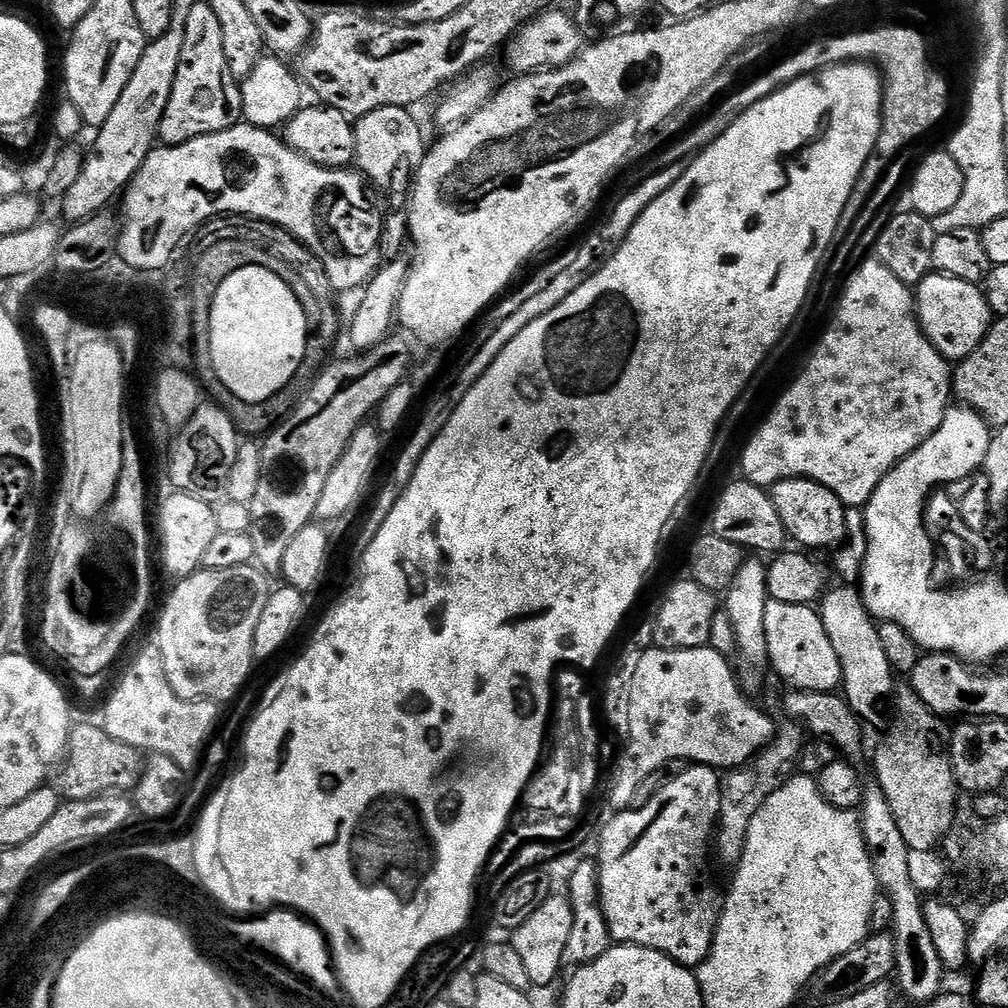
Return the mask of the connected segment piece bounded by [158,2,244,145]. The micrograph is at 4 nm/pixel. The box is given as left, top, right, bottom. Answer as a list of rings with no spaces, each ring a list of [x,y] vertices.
[[[199,2],[187,19],[177,77],[174,78],[173,93],[161,120],[159,139],[165,145],[181,144],[206,134],[224,132],[241,123],[244,99],[240,90],[241,85],[234,74],[230,74],[228,59],[222,50],[222,26],[218,23],[218,17],[207,2]]]

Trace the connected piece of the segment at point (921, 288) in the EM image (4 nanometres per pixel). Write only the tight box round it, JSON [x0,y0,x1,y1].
[914,274,994,362]

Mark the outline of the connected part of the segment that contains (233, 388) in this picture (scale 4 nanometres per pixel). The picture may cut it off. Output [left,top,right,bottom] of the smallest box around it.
[210,266,306,404]

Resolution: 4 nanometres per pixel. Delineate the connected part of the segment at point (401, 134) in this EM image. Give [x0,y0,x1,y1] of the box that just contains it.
[354,106,426,192]

